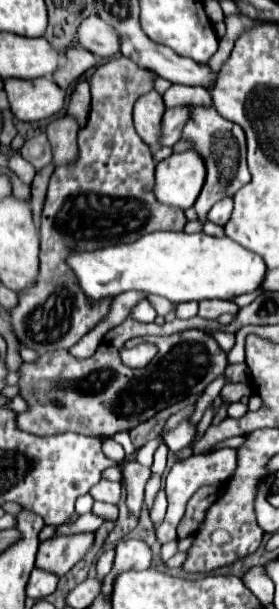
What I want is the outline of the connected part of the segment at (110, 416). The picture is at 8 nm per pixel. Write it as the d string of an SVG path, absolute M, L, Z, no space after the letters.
M188 329L170 337L136 337L126 347L140 343L158 347L156 357L144 369L122 365L118 349L110 343L100 343L96 353L86 359L60 349L40 355L32 363L22 363L18 387L28 409L16 415L18 429L40 437L68 431L86 437L114 437L120 431L134 429L168 405L202 395L208 383L222 375L228 365L226 353L200 329Z

